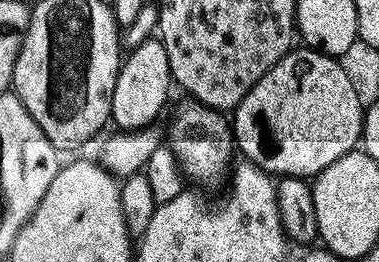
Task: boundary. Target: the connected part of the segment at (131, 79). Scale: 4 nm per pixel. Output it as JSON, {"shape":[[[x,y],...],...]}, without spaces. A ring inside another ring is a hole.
{"shape":[[[157,37],[145,38],[139,46],[133,47],[119,65],[116,76],[116,88],[112,92],[110,116],[119,131],[129,132],[142,130],[148,125],[157,123],[158,113],[166,106],[166,97],[172,91],[172,79],[168,68],[168,52]]]}

